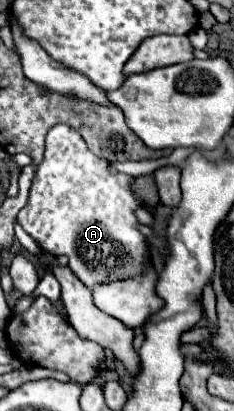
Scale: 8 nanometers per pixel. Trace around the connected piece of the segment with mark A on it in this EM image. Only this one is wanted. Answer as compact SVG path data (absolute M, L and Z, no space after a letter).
M55 125L46 135L44 160L37 167L28 203L19 211L16 220L41 245L41 249L51 255L65 255L71 271L83 285L87 285L87 289L95 289L97 283L139 277L143 273L145 257L151 257L151 243L139 231L135 211L141 203L131 189L131 181L131 175L117 173L105 159L95 157L75 129L69 125Z

